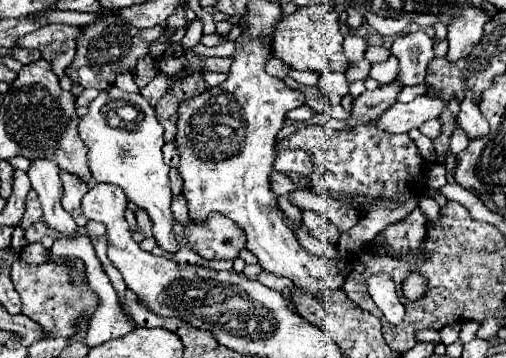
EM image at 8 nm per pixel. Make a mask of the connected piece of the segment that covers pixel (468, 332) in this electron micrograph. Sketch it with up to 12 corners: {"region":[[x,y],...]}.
{"region":[[475,320],[463,322],[459,340],[471,342],[477,332]]}

